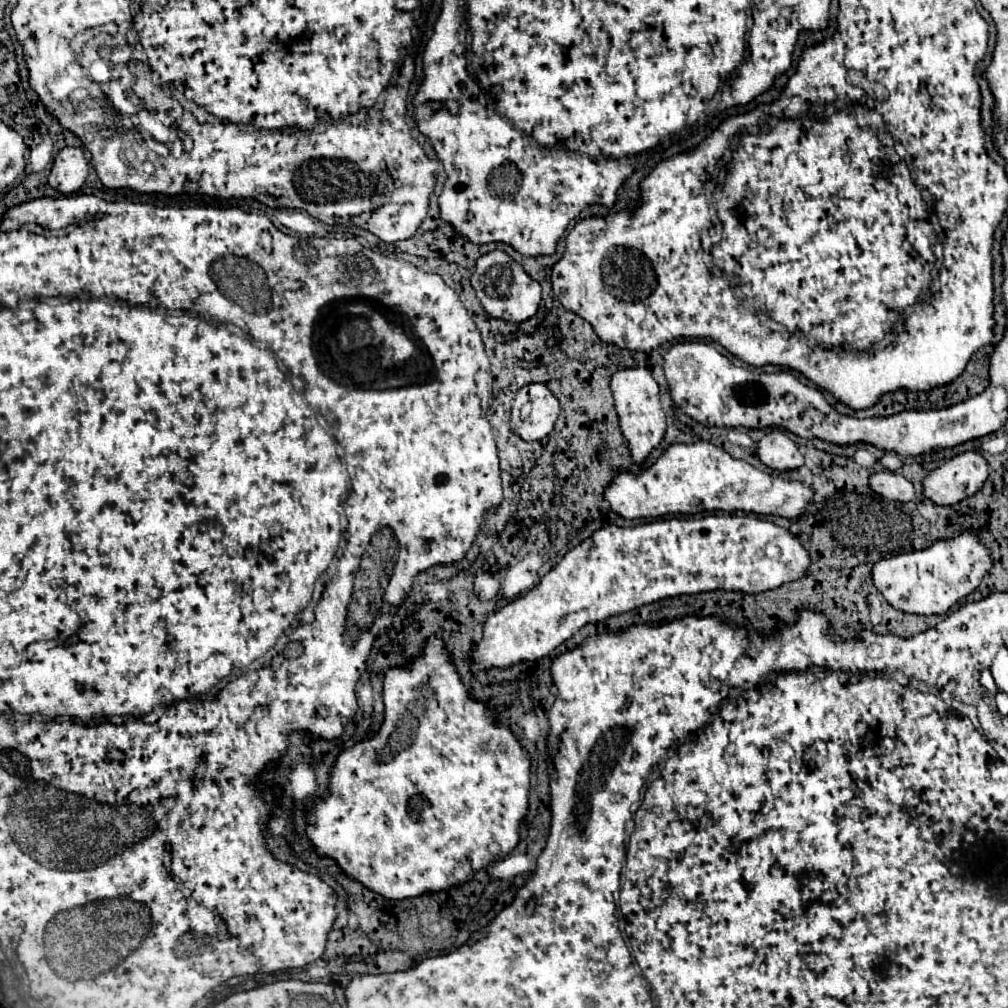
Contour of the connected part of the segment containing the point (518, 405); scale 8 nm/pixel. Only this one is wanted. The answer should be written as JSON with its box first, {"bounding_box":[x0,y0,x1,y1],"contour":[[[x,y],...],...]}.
{"bounding_box":[512,383,560,441],"contour":[[[542,383],[522,387],[512,403],[512,431],[524,441],[544,439],[552,433],[560,415],[560,403]]]}

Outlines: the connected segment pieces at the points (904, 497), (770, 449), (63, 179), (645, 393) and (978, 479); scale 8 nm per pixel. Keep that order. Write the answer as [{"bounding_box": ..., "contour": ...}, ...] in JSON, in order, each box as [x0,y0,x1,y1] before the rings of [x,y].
[{"bounding_box":[870,471,916,503],"contour":[[[892,471],[874,473],[870,477],[870,487],[886,499],[894,499],[894,501],[902,501],[902,503],[916,499],[914,485],[908,479],[904,479],[902,475],[892,473]]]},{"bounding_box":[758,431,804,471],"contour":[[[770,431],[758,443],[758,457],[764,465],[776,471],[790,471],[804,465],[796,443],[784,431]]]},{"bounding_box":[48,147,88,195],"contour":[[[64,147],[54,159],[48,185],[64,195],[70,195],[84,185],[88,169],[88,161],[80,147]]]},{"bounding_box":[610,369,666,465],"contour":[[[622,369],[612,375],[610,387],[614,393],[614,405],[620,419],[620,429],[628,441],[632,461],[636,465],[642,465],[646,457],[660,445],[666,433],[666,415],[660,405],[658,383],[652,379],[648,369]]]},{"bounding_box":[924,451,990,505],"contour":[[[966,451],[928,473],[924,479],[924,495],[938,505],[954,505],[986,483],[990,469],[988,461],[978,451]]]}]

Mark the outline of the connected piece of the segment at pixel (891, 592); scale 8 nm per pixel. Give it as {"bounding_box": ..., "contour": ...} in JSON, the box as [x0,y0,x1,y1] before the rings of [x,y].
{"bounding_box":[872,530,992,615],"contour":[[[973,530],[964,531],[958,537],[952,539],[938,540],[932,547],[912,553],[902,553],[890,559],[882,559],[874,565],[872,577],[878,591],[884,595],[884,599],[898,611],[904,613],[916,613],[916,615],[942,615],[946,613],[954,603],[968,597],[984,579],[984,575],[992,569],[992,551],[986,543],[982,543],[978,533]]]}

